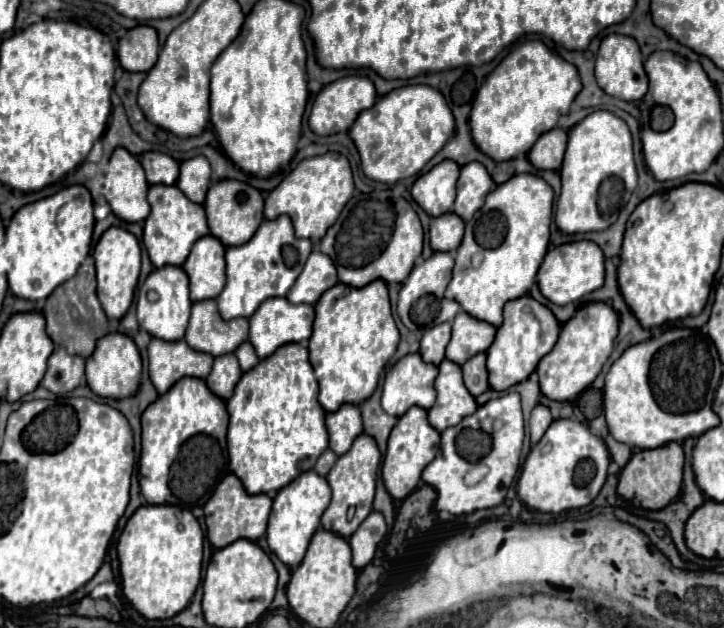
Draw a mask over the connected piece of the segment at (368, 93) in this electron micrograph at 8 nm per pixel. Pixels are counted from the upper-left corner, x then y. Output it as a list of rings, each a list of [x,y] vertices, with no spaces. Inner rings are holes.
[[[344,77],[338,79],[330,85],[326,85],[314,99],[312,105],[312,113],[308,117],[308,125],[316,135],[334,135],[340,131],[348,131],[352,127],[352,123],[356,121],[356,117],[364,111],[370,109],[376,101],[376,89],[372,85],[372,81],[368,77]]]

